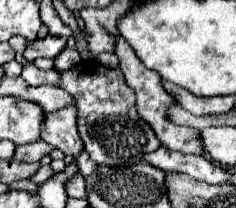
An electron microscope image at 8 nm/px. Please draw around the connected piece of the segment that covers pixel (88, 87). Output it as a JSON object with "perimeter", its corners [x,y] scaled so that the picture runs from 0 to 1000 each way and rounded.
{"perimeter":[[[411,288],[335,298],[301,337],[258,346],[250,413],[318,481],[335,644],[394,779],[445,798],[581,788],[614,740],[682,702],[648,615],[631,615],[631,596],[581,558],[572,442],[530,404],[504,327],[445,327]]]}

